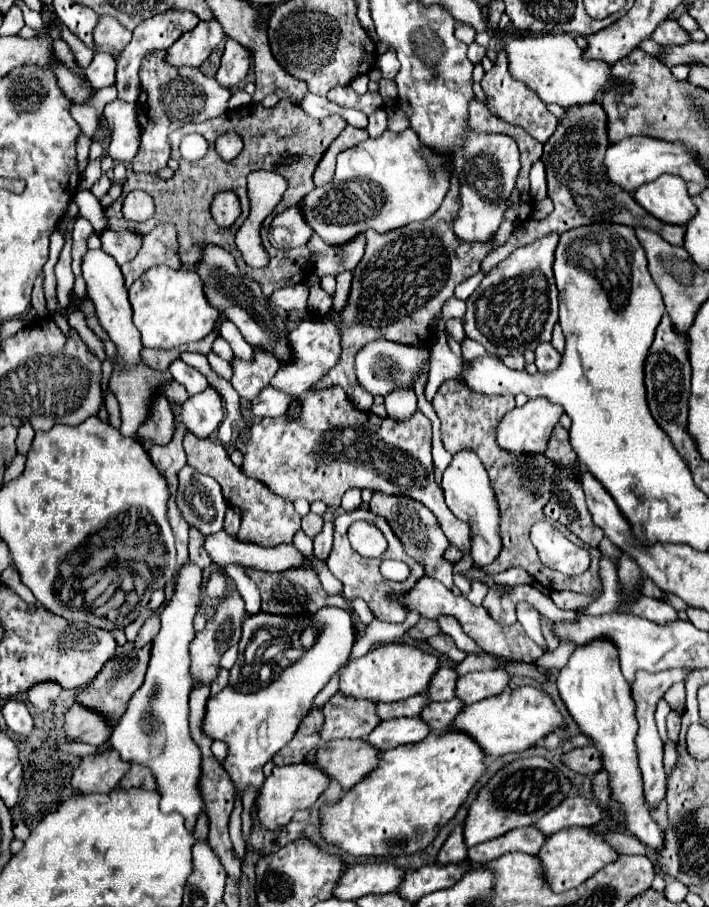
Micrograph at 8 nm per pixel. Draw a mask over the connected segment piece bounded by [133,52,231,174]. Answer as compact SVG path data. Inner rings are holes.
M153 52L143 60L141 72L141 96L137 100L137 118L141 126L141 148L133 160L135 172L155 174L157 170L168 167L170 145L168 136L191 120L195 114L197 122L207 122L217 114L227 110L231 90L221 86L215 78L203 76L197 68L167 68L163 64L163 52Z

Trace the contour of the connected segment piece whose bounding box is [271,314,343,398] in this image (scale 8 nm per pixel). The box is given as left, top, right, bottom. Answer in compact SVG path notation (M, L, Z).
M335 314L321 316L321 320L303 320L299 328L291 330L291 348L295 348L295 364L281 366L275 378L271 380L271 386L297 398L313 384L317 384L321 378L325 378L329 370L335 368L341 360L341 352L343 352L341 328L335 322Z

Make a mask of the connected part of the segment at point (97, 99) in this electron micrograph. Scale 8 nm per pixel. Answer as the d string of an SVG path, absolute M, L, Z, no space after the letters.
M117 86L101 88L87 103L71 106L70 112L73 119L79 124L81 131L92 139L92 132L96 132L100 125L100 115L105 104L117 98Z

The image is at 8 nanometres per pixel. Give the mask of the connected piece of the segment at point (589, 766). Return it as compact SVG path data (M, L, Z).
M591 744L585 748L573 748L571 752L563 754L561 758L571 770L579 772L579 774L597 774L599 770L603 770L603 762L601 762L601 752Z

